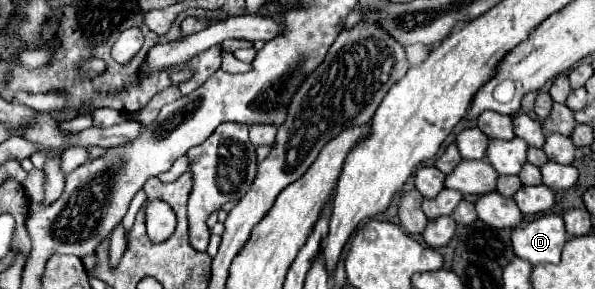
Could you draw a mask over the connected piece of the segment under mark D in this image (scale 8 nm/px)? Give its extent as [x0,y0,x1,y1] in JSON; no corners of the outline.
[511,213,565,265]

